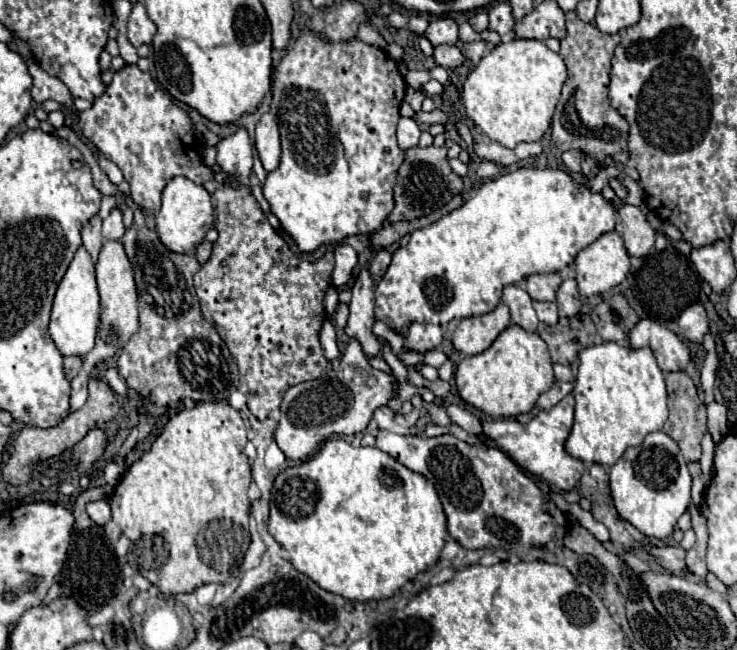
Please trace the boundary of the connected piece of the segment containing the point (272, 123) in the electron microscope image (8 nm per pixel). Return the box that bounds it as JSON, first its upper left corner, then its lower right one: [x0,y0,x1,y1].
[254,113,280,173]

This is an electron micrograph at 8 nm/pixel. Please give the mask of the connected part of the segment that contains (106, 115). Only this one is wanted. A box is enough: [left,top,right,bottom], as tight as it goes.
[78,65,212,213]

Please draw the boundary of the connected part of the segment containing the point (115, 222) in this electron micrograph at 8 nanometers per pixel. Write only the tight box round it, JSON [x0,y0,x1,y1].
[102,209,124,239]

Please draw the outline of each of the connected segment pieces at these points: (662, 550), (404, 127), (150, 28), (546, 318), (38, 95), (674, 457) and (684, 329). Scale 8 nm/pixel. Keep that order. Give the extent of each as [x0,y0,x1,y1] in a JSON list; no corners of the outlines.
[[648,545,688,575],[398,119,420,151],[126,3,156,47],[534,301,558,325],[28,63,72,109],[610,431,692,541],[678,303,708,343]]

